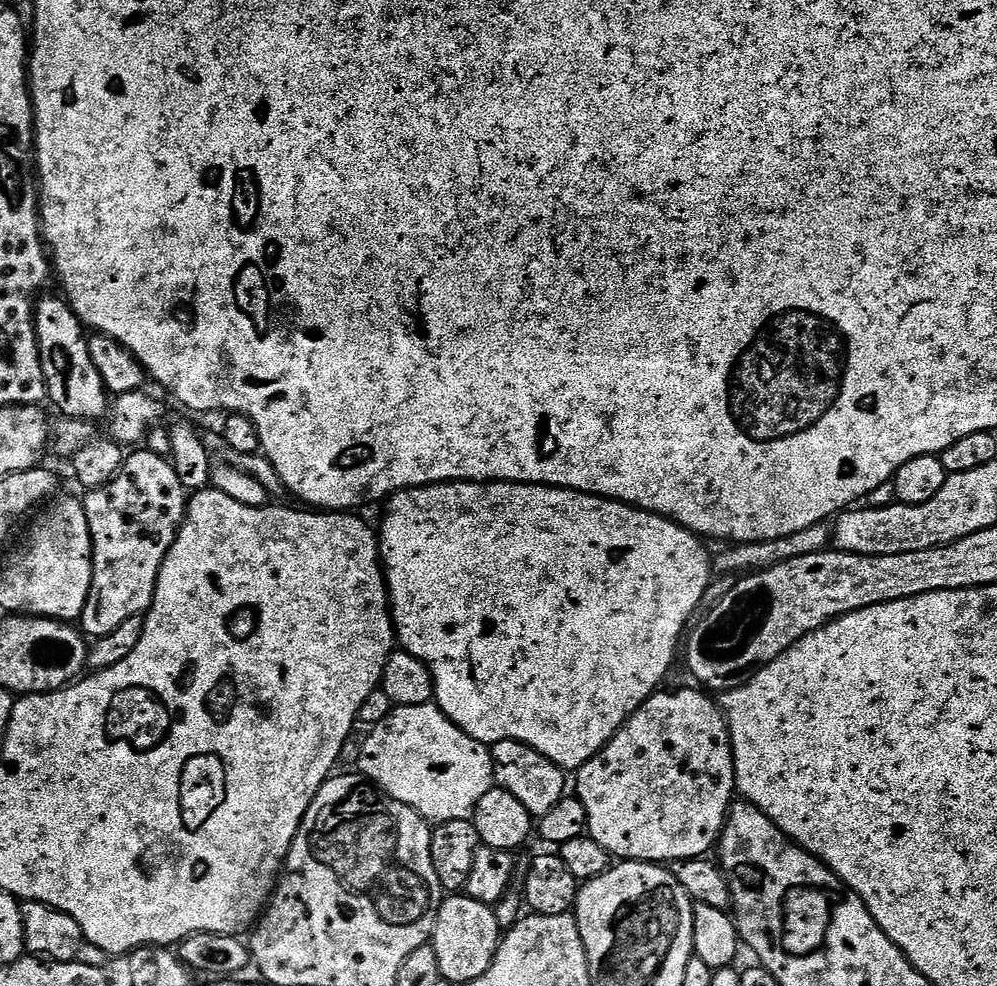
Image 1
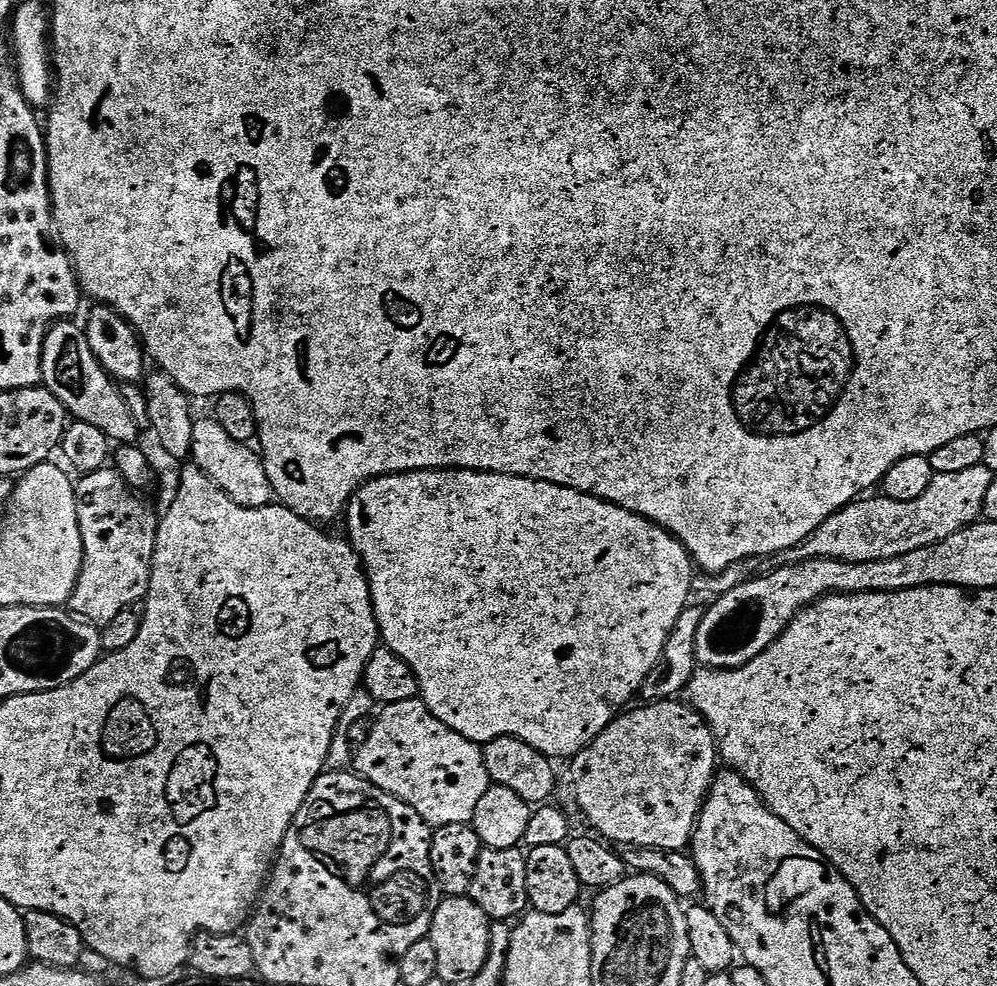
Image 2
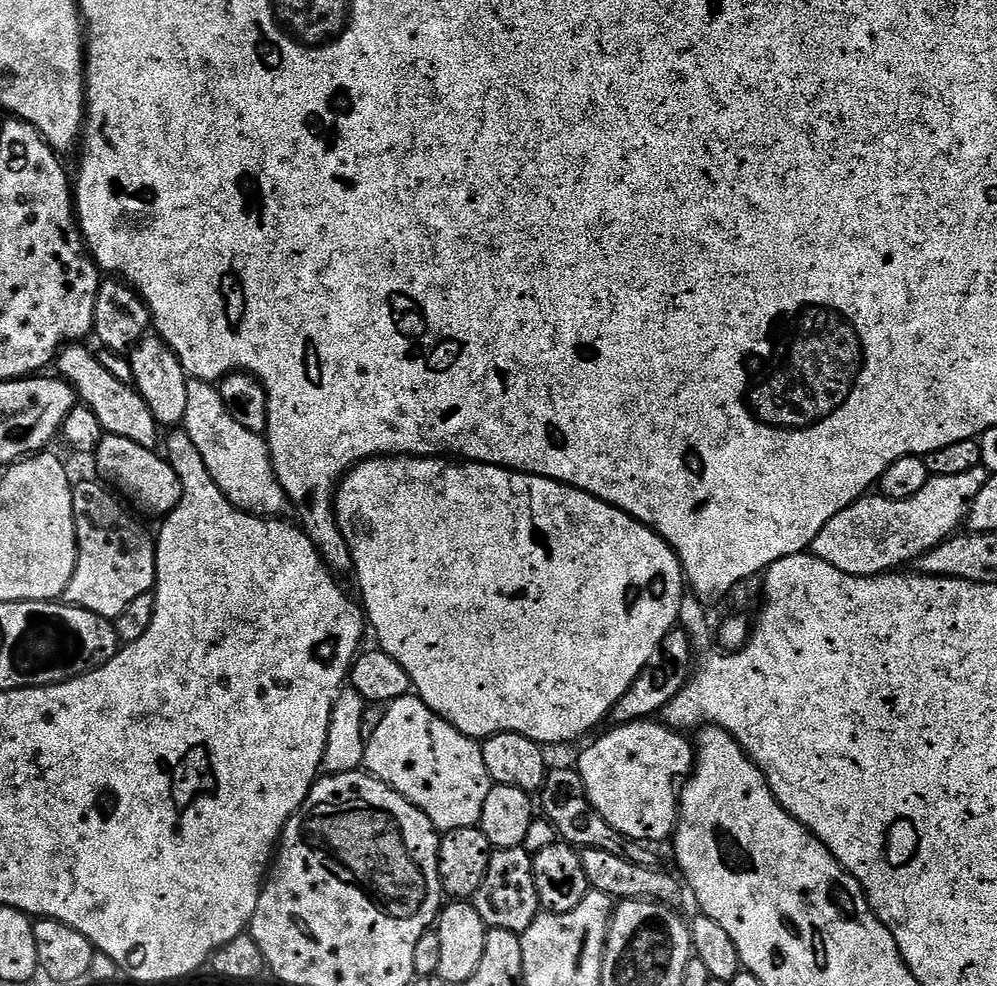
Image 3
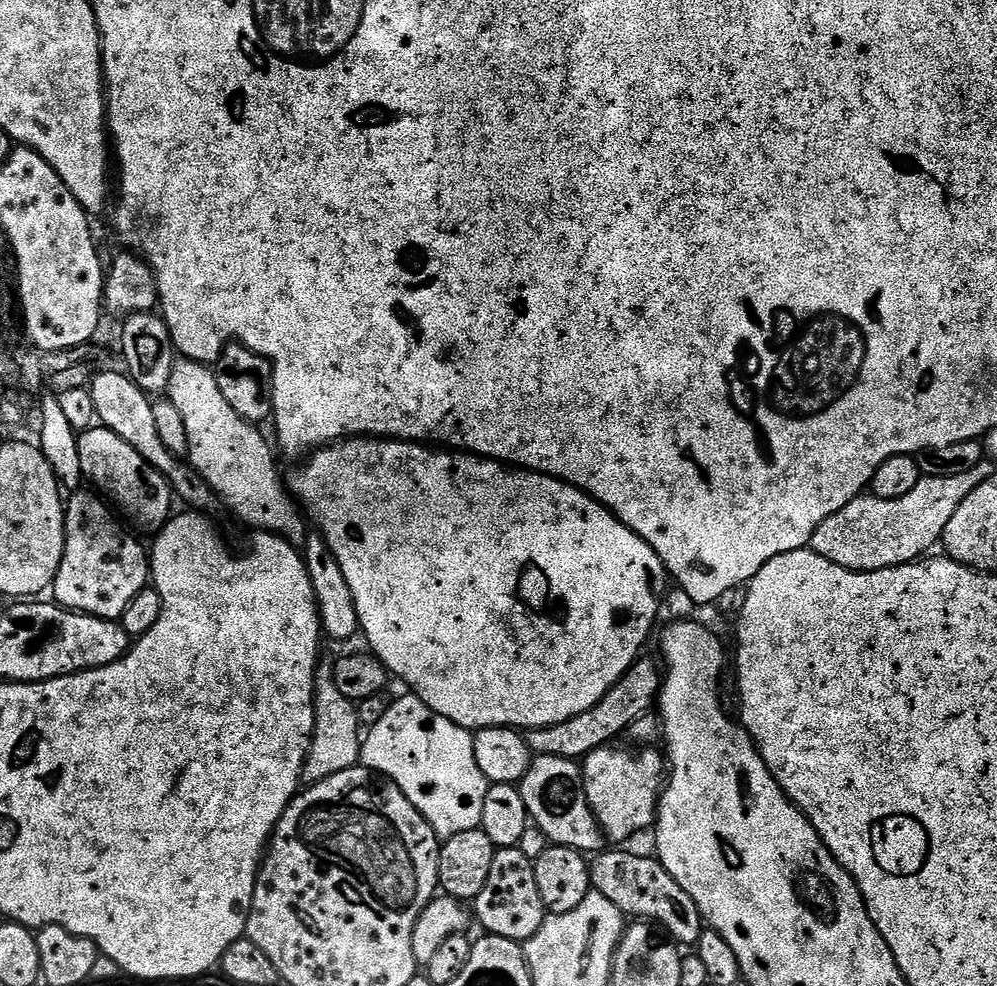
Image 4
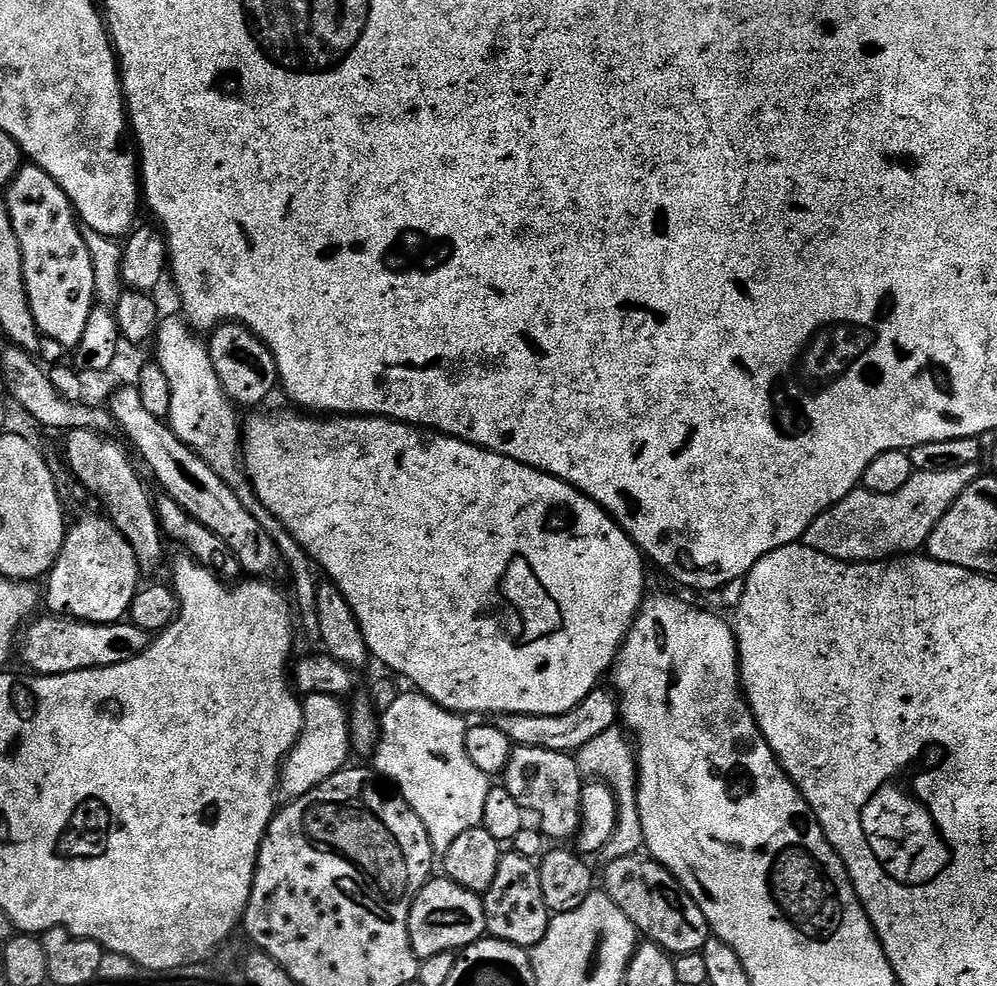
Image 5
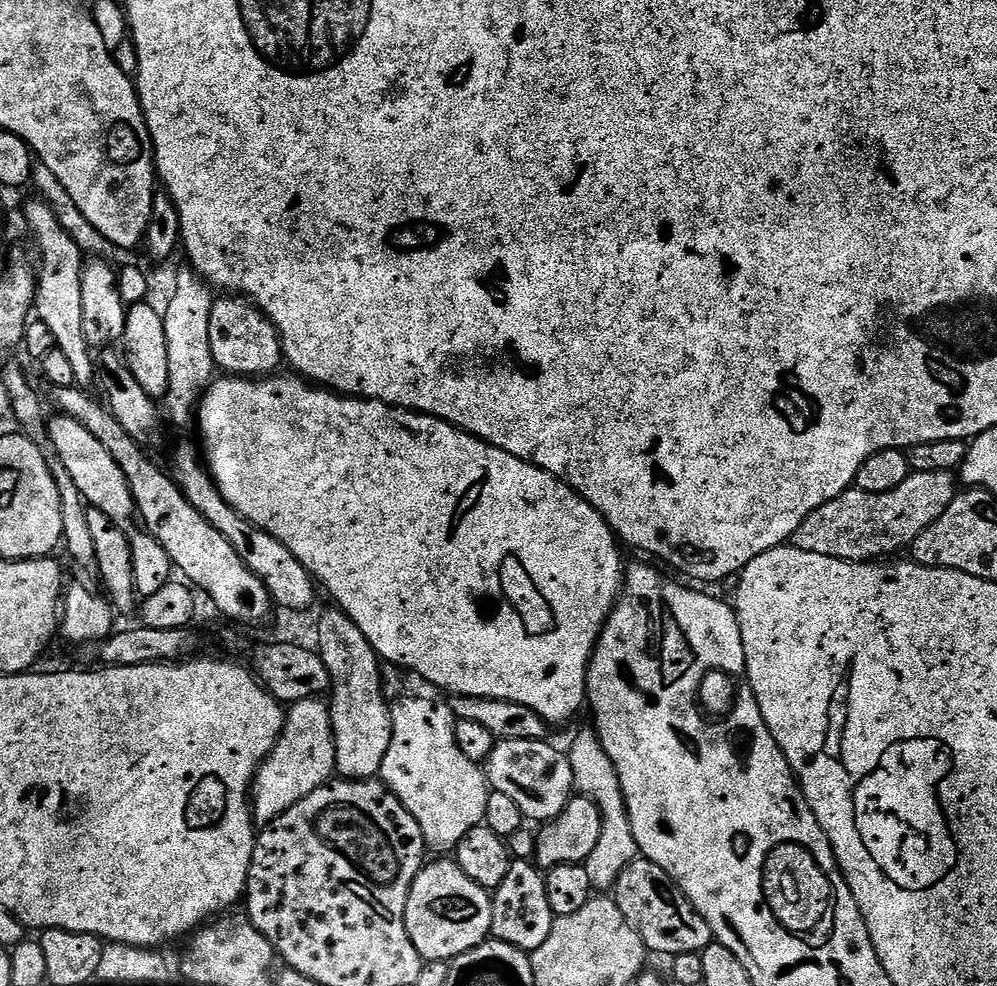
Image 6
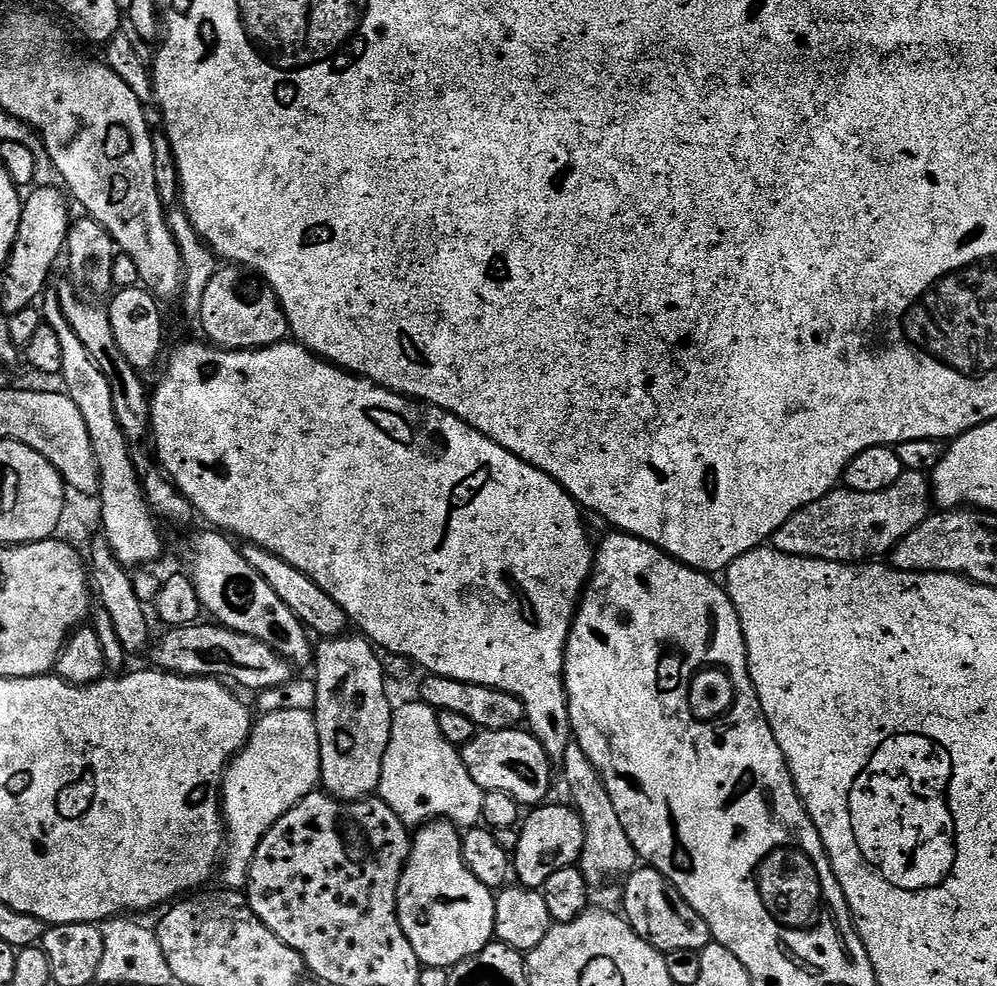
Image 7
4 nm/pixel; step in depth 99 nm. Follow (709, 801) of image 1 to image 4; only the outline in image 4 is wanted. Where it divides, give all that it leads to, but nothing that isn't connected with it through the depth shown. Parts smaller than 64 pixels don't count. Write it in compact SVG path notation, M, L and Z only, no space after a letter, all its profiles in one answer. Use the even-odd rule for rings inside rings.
M616 746L594 749L582 760L584 793L588 799L588 805L596 815L596 823L600 825L600 831L609 841L628 840L631 836L638 835L643 828L651 829L655 825L656 805L660 802L662 785L666 780L666 760L661 753L660 756L656 753L655 747L645 747L643 750L633 750L628 746L614 747Z

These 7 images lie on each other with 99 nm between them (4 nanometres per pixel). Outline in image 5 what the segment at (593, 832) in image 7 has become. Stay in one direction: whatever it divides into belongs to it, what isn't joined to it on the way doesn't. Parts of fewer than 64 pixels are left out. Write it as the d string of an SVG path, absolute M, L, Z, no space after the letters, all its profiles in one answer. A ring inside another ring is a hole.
M612 727L584 744L576 752L574 758L583 777L603 782L616 793L617 811L614 832L611 834L610 842L600 853L601 859L605 863L635 855L644 843L640 815L637 812L636 781L638 769L636 767L635 747L626 738L628 738L627 733L621 727Z

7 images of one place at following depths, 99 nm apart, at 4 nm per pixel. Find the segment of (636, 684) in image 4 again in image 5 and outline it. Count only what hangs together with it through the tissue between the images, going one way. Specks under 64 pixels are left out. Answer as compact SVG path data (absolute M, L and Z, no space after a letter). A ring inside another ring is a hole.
M597 688L566 714L540 716L501 713L494 723L496 728L502 730L502 734L506 734L517 747L548 749L572 754L596 738L598 734L615 727L619 717L619 705L615 695L611 691L608 692L603 688Z

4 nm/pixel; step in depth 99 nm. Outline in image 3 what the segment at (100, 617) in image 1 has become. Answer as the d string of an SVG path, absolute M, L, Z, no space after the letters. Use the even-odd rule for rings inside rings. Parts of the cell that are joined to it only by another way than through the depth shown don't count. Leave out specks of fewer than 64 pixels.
M84 480L72 490L76 565L63 599L75 608L90 610L114 622L134 598L155 589L156 541L153 533L148 533L131 516L133 513L103 483L100 484Z

